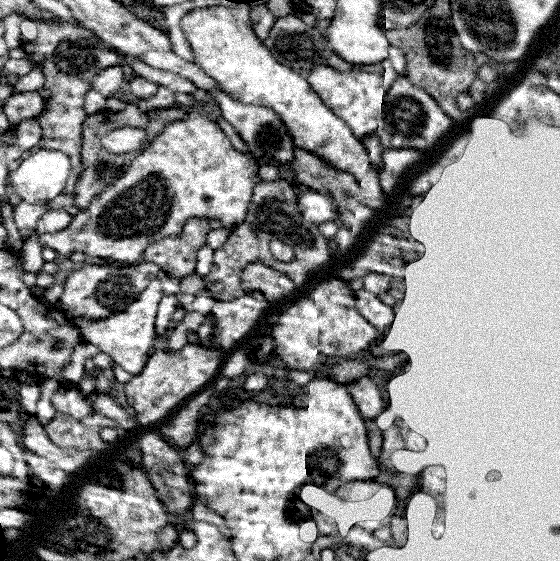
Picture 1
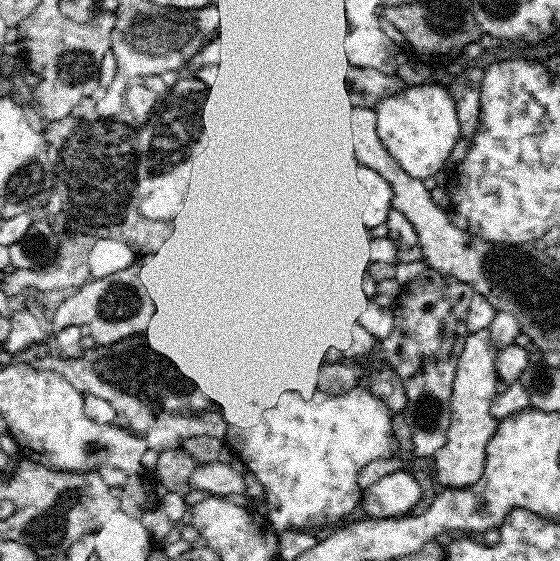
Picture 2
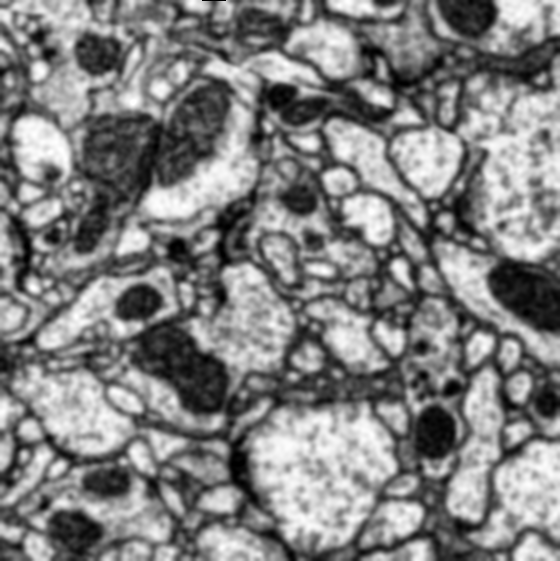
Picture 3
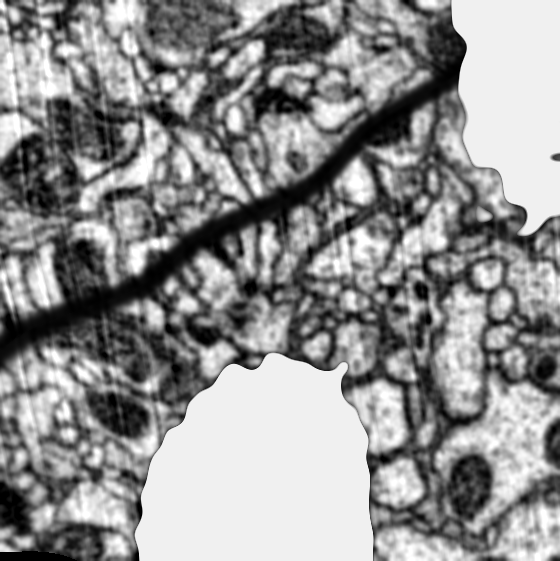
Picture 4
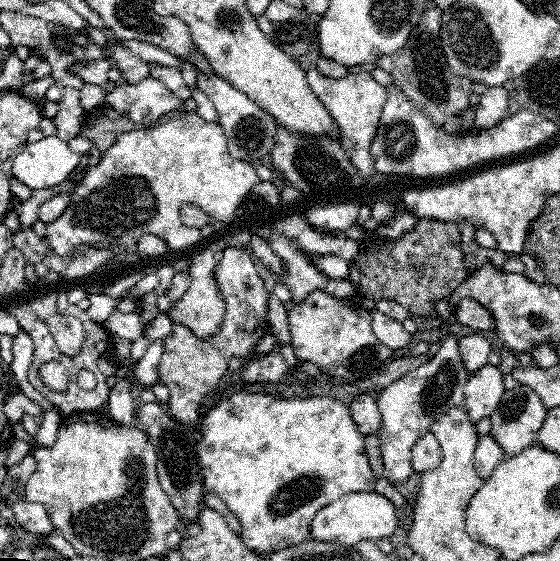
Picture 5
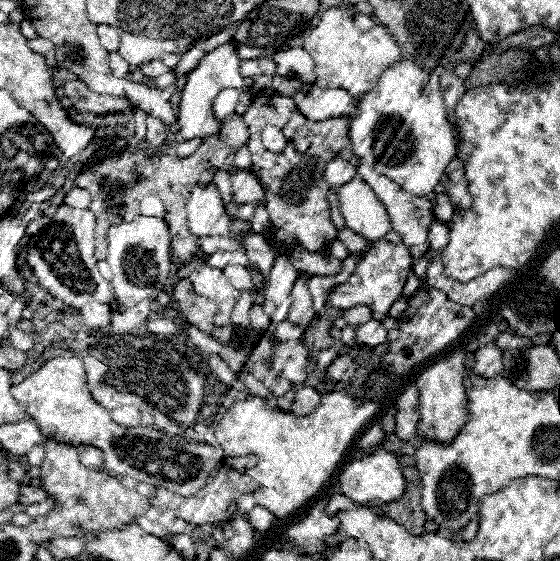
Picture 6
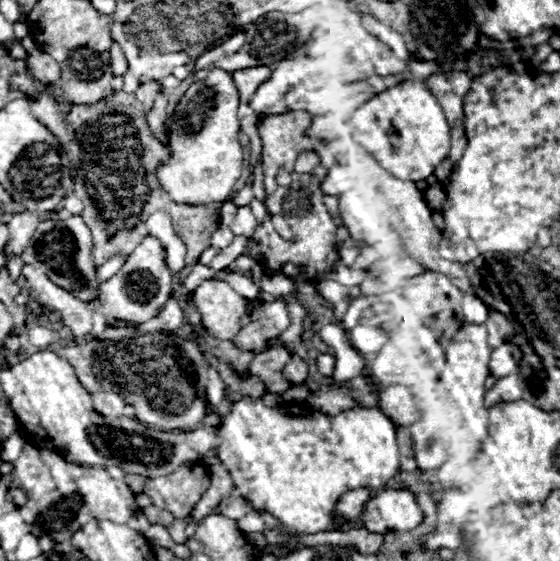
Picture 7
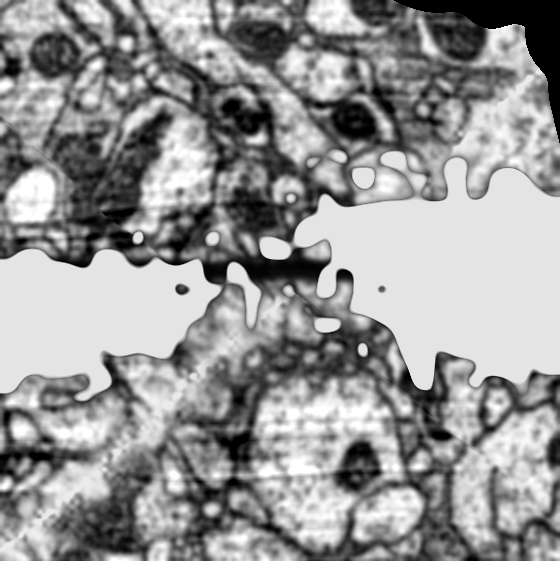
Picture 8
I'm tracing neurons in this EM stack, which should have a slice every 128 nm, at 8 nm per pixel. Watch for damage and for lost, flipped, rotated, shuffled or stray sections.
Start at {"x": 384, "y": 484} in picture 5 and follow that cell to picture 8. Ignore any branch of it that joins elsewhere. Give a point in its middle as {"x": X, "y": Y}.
{"x": 434, "y": 485}

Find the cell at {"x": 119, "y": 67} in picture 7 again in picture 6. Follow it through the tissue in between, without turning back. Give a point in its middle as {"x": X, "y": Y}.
{"x": 109, "y": 37}

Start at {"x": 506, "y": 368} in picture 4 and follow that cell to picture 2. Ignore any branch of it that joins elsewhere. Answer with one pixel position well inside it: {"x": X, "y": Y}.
{"x": 517, "y": 399}

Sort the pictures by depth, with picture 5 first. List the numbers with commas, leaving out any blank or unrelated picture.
5, 1, 8, 3, 2, 7, 6, 4

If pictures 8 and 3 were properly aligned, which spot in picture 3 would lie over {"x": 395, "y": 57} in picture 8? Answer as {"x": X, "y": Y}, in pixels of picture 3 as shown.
{"x": 400, "y": 41}

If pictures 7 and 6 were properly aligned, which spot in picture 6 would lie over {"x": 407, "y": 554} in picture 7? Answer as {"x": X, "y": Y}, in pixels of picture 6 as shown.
{"x": 386, "y": 532}

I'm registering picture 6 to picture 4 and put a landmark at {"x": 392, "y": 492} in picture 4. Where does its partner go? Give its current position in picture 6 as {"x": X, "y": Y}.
{"x": 375, "y": 482}

